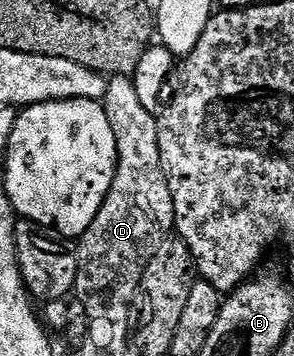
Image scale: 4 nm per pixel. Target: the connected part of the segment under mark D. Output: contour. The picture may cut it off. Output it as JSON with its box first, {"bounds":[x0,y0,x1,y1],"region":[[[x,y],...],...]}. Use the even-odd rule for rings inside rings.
{"bounds":[74,75,174,336],"region":[[[125,75],[112,76],[108,79],[106,94],[102,98],[102,106],[108,115],[109,124],[118,142],[119,165],[115,168],[113,186],[89,230],[84,236],[78,237],[79,273],[75,283],[74,295],[86,304],[90,323],[103,336],[111,336],[115,332],[115,319],[123,316],[127,308],[115,304],[107,296],[99,292],[131,292],[142,282],[143,272],[147,263],[153,258],[154,252],[165,239],[166,228],[172,227],[174,216],[173,198],[170,197],[169,186],[161,166],[161,150],[158,146],[158,124],[156,115],[151,114],[139,101],[133,78]]]}

